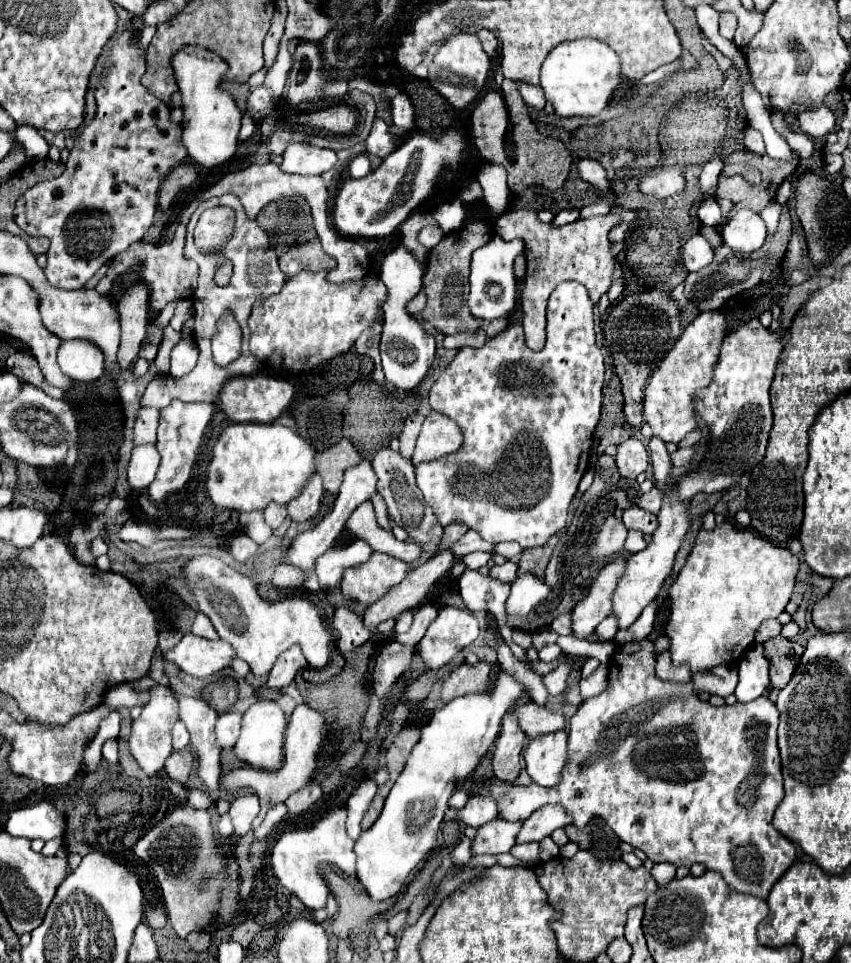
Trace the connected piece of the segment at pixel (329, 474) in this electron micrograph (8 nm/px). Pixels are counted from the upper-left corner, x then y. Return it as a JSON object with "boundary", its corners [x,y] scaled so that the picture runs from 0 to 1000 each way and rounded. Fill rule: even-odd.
{"boundary":[[[401,456],[391,464],[373,470],[373,485],[375,493],[380,495],[382,510],[396,514],[398,504],[403,499],[403,491],[408,489],[408,485],[415,485],[422,479],[424,479],[422,466],[410,456]]]}

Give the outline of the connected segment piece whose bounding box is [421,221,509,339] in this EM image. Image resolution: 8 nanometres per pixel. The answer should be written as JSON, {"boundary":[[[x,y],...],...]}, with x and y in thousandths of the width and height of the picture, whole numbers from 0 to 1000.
{"boundary":[[[553,229],[539,240],[525,242],[514,256],[509,256],[502,265],[502,281],[497,288],[497,300],[502,306],[502,319],[497,321],[495,329],[497,333],[506,335],[514,344],[521,348],[532,348],[532,346],[558,346],[558,344],[570,344],[572,352],[579,352],[589,344],[598,340],[596,331],[582,331],[577,335],[565,333],[553,329],[551,319],[549,319],[549,306],[551,306],[551,273],[553,273],[553,263],[570,254],[577,248],[577,238],[568,229]]]}

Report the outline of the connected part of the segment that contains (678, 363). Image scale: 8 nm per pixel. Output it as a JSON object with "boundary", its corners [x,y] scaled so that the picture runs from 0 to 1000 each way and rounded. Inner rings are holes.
{"boundary":[[[826,323],[812,333],[791,362],[777,375],[758,402],[756,433],[765,441],[767,452],[781,460],[800,460],[807,450],[819,445],[819,429],[814,423],[817,406],[831,402],[838,394],[838,381],[845,373],[845,360],[857,346],[857,329],[850,323]]]}

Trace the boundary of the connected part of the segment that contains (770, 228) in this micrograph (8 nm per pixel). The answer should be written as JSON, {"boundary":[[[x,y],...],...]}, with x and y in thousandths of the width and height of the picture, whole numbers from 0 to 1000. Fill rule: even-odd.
{"boundary":[[[911,209],[911,211],[904,213],[901,217],[897,217],[897,219],[894,219],[894,227],[897,227],[899,234],[901,234],[901,248],[904,248],[906,244],[911,244],[913,234],[915,234],[915,211]]]}

